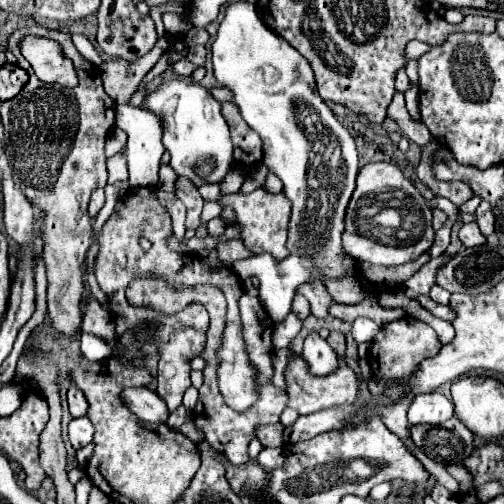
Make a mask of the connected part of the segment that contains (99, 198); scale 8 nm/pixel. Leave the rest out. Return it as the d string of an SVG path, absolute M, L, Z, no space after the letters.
M98 188L98 190L92 192L92 198L90 198L90 206L88 206L90 216L96 218L96 214L98 214L98 210L100 210L102 206L104 206L104 190Z

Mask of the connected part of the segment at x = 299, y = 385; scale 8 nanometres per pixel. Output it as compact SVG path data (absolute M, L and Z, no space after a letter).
M296 356L294 360L290 360L288 370L286 370L286 382L288 382L288 406L294 408L298 414L312 414L324 408L334 408L340 404L352 404L352 400L356 400L358 388L360 388L360 380L358 376L348 368L348 366L340 366L336 372L332 372L330 376L324 378L314 378L312 374L308 374L306 370L306 362L302 360L302 356Z

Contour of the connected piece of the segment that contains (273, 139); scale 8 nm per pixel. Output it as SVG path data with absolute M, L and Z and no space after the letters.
M234 2L228 6L224 20L220 22L218 36L212 42L212 66L216 80L226 86L236 106L240 108L242 118L246 124L262 138L264 158L262 164L274 172L284 182L284 194L292 202L292 220L290 220L290 234L288 234L288 250L290 256L282 262L274 262L270 254L250 256L246 260L238 260L232 264L232 270L246 280L250 276L258 276L260 280L260 302L268 312L274 324L284 322L292 308L292 294L294 290L308 280L322 280L324 276L354 276L354 266L344 268L340 256L344 254L342 248L342 230L344 230L344 212L346 204L354 192L354 180L358 174L358 152L354 138L350 132L334 118L332 110L316 92L316 80L312 66L296 48L292 48L284 38L276 36L258 16L256 6L250 2Z

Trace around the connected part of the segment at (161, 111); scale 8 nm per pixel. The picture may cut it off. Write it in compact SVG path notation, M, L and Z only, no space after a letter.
M170 80L148 96L146 108L162 118L162 142L172 156L170 166L178 176L186 176L196 188L222 182L232 170L232 142L228 124L220 114L220 102L208 90L190 80Z

